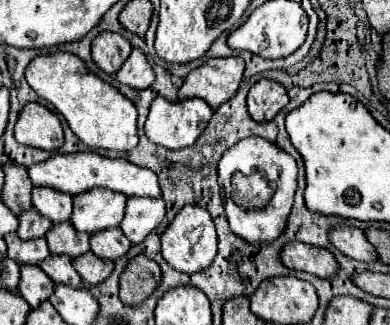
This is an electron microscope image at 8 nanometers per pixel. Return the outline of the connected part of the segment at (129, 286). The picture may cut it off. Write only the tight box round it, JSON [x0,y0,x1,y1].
[120,257,162,307]

